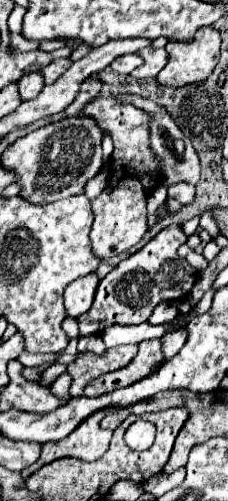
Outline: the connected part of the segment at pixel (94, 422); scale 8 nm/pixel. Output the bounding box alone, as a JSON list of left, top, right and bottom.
[22,407,120,479]

